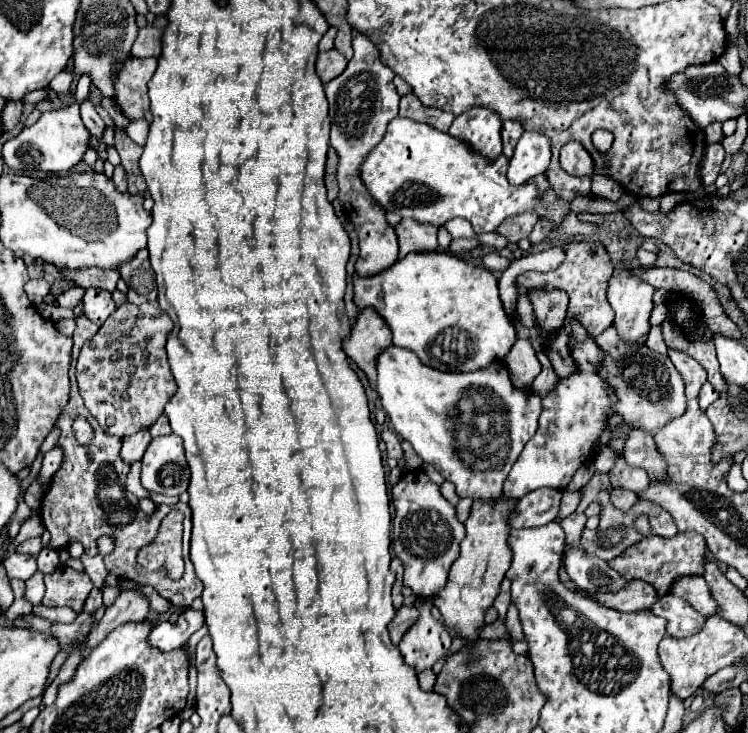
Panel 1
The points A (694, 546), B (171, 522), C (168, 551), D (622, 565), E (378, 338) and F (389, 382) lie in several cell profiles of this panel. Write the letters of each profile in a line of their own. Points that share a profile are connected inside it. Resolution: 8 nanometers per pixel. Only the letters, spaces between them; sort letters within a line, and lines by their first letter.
A D
B C
E
F

